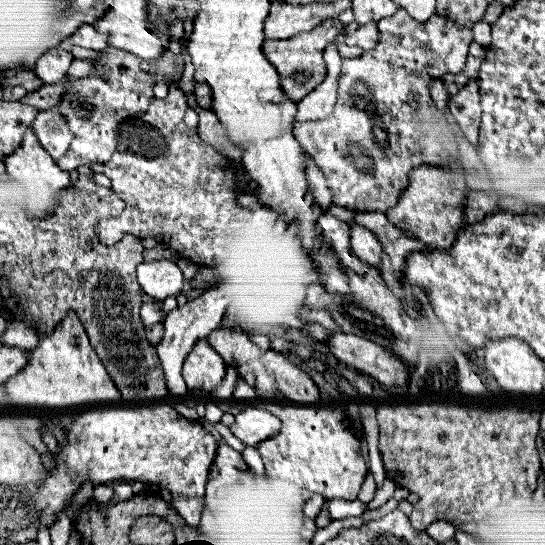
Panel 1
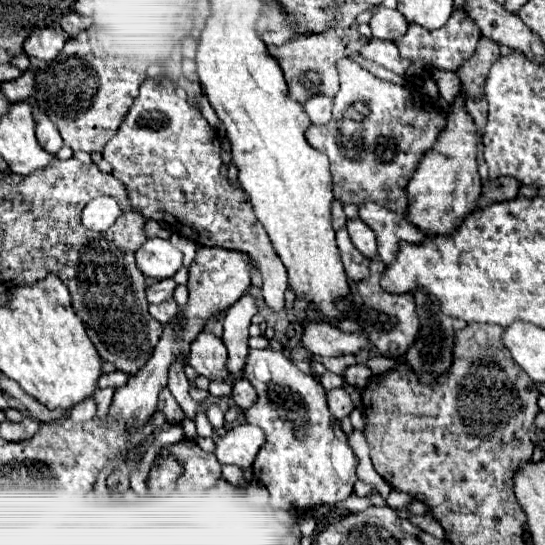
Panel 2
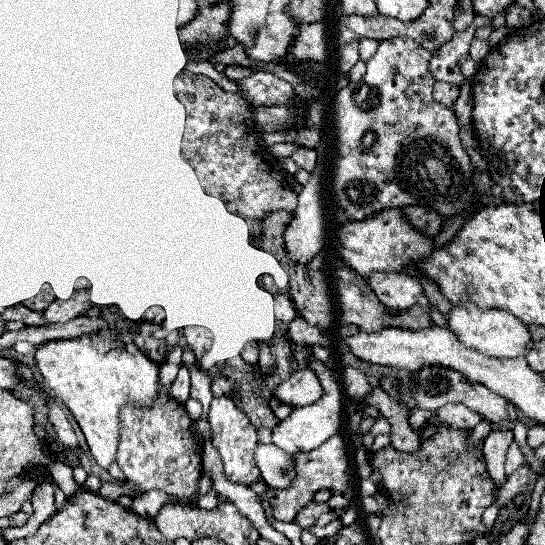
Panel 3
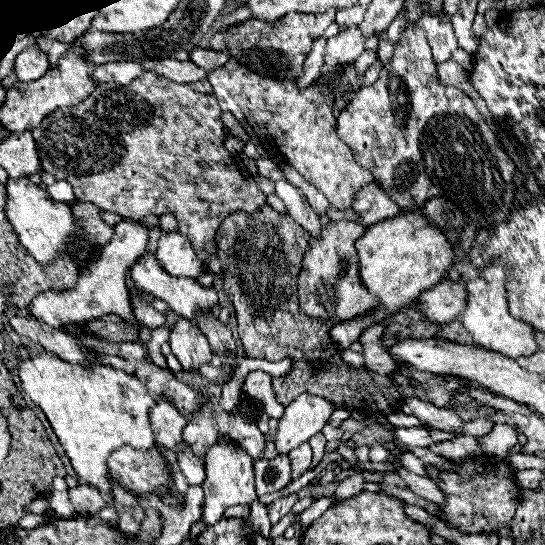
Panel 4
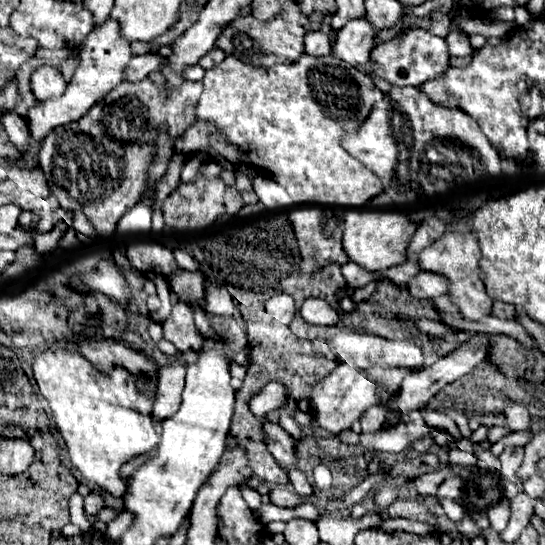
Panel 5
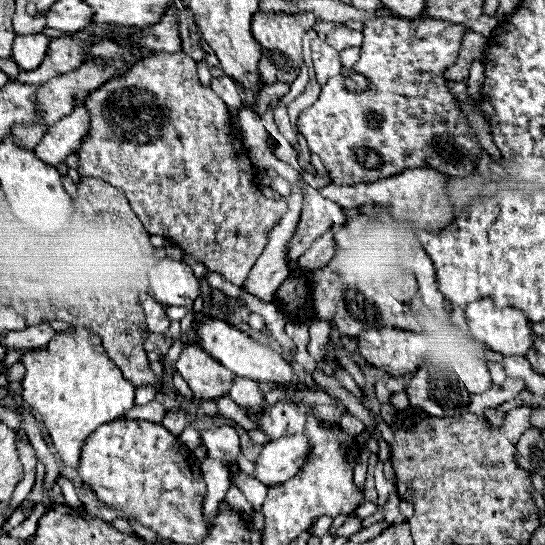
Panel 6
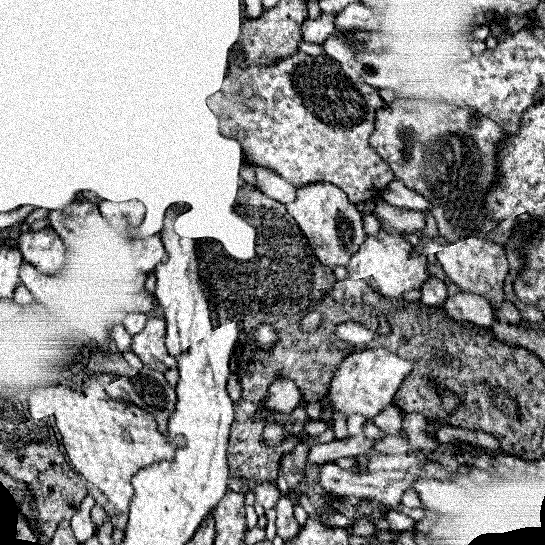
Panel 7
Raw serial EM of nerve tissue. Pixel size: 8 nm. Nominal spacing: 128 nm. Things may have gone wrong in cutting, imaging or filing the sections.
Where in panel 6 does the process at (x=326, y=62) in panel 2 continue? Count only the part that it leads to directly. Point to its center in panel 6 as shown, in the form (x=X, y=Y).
(x=281, y=40)

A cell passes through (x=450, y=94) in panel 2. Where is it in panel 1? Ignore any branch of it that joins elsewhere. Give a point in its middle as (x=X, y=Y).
(x=476, y=178)

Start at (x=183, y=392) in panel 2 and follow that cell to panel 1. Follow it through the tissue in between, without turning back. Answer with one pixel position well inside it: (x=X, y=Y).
(x=183, y=327)

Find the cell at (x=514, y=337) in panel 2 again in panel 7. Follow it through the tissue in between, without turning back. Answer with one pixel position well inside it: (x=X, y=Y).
(x=477, y=266)

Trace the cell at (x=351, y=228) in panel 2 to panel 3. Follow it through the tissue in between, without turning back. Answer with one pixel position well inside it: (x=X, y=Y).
(x=399, y=291)

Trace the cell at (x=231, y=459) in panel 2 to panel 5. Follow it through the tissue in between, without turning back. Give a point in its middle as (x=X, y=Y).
(x=334, y=404)

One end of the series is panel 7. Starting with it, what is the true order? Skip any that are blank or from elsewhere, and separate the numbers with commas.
7, 5, 4, 3, 6, 1, 2

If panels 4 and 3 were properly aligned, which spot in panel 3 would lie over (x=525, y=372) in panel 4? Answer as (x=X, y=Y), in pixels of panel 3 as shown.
(x=502, y=362)

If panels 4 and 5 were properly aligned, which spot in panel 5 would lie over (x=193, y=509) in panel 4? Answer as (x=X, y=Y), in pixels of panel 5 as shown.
(x=188, y=484)

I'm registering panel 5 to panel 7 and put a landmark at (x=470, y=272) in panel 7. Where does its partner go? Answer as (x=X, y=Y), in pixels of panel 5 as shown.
(x=442, y=257)

